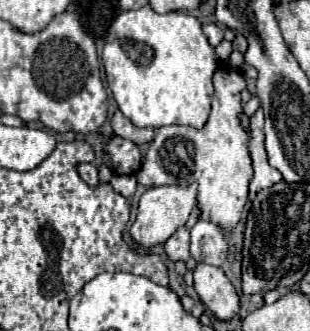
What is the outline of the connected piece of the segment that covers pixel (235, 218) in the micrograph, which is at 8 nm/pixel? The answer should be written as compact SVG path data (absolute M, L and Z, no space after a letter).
M219 62L213 74L213 108L207 124L197 130L191 126L161 126L155 130L155 138L145 154L145 162L137 172L137 182L145 188L163 184L199 184L197 204L203 216L221 226L225 232L235 228L241 218L241 210L247 202L249 180L253 174L251 158L247 150L247 132L241 126L239 116L243 114L241 92L247 88L245 76Z

